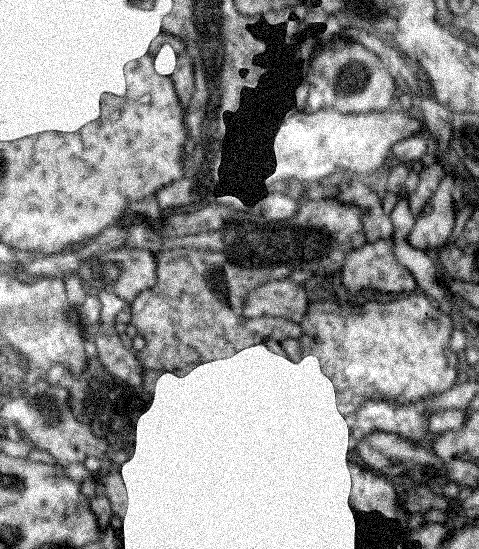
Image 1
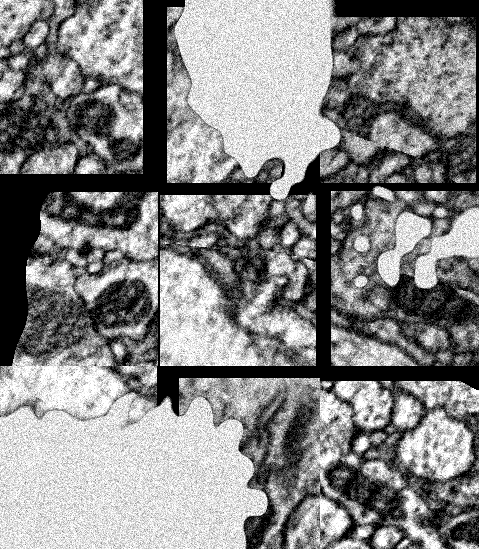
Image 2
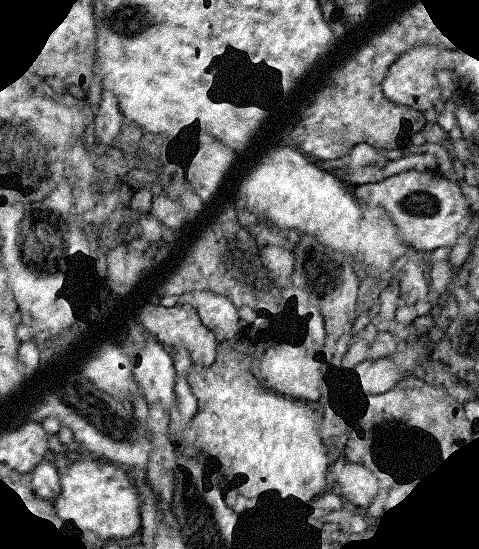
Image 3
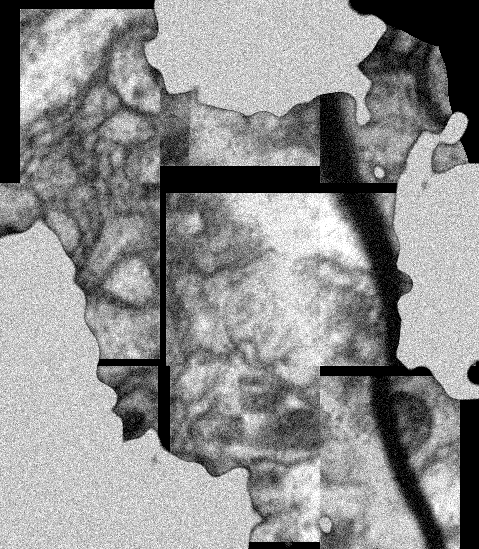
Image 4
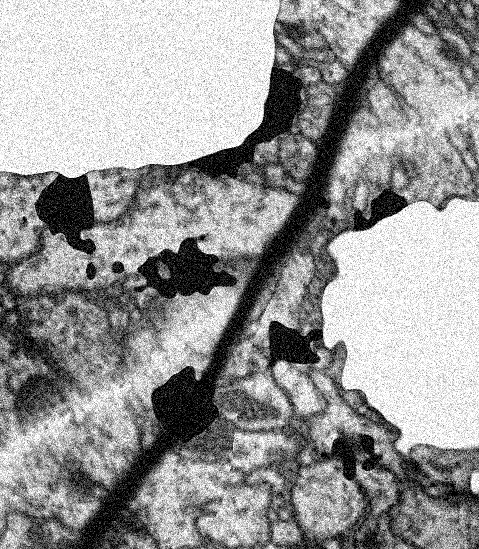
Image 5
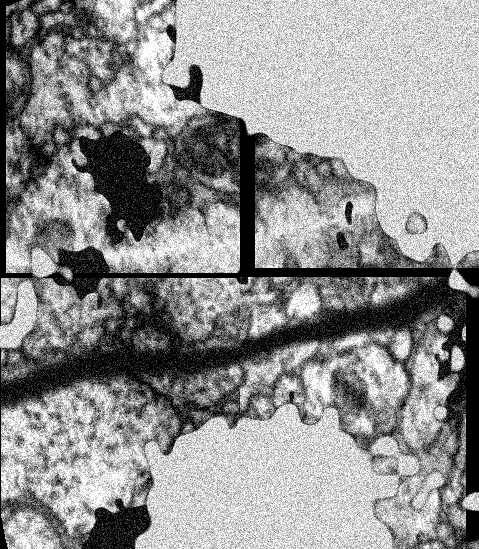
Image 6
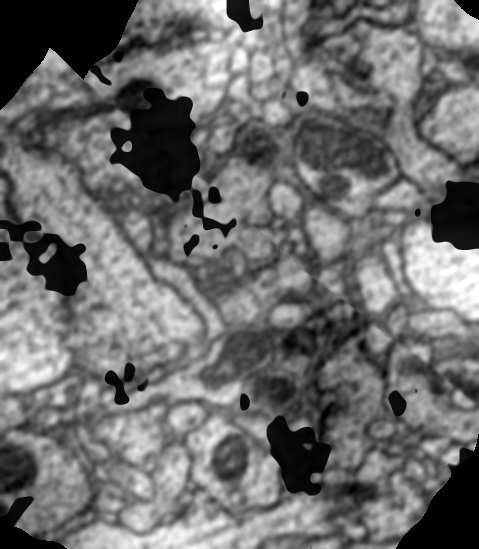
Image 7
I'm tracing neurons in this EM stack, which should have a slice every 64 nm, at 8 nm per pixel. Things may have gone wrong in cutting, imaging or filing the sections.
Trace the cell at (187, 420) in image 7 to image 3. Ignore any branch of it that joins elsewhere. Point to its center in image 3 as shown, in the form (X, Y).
(364, 155)

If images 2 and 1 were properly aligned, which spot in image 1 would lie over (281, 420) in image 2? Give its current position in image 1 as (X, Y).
(194, 122)

